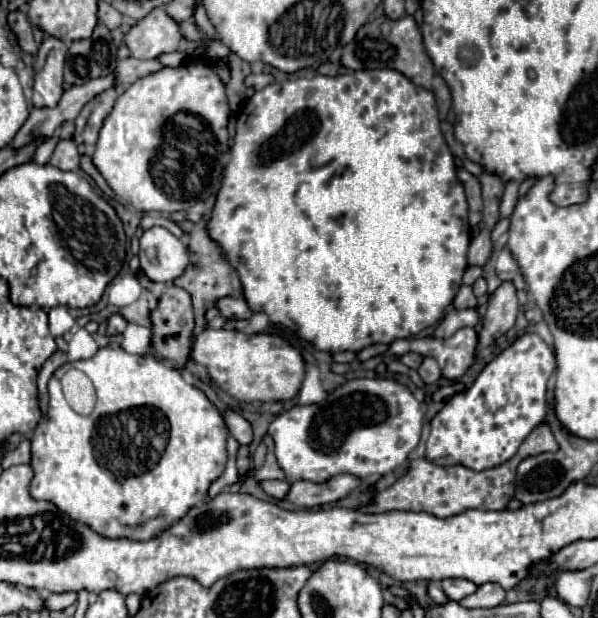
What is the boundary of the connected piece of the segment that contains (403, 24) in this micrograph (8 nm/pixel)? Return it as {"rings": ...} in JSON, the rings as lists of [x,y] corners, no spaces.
{"rings":[[[386,16],[376,18],[368,24],[364,24],[356,38],[344,48],[342,54],[342,64],[348,70],[364,70],[364,68],[392,68],[402,72],[408,80],[412,80],[416,86],[422,86],[430,92],[436,94],[438,98],[438,110],[440,110],[440,118],[446,118],[448,110],[450,110],[450,90],[446,86],[446,82],[436,74],[432,60],[428,58],[424,46],[422,46],[422,36],[418,30],[418,24],[414,20],[414,16],[404,16],[400,20],[390,20]]]}

